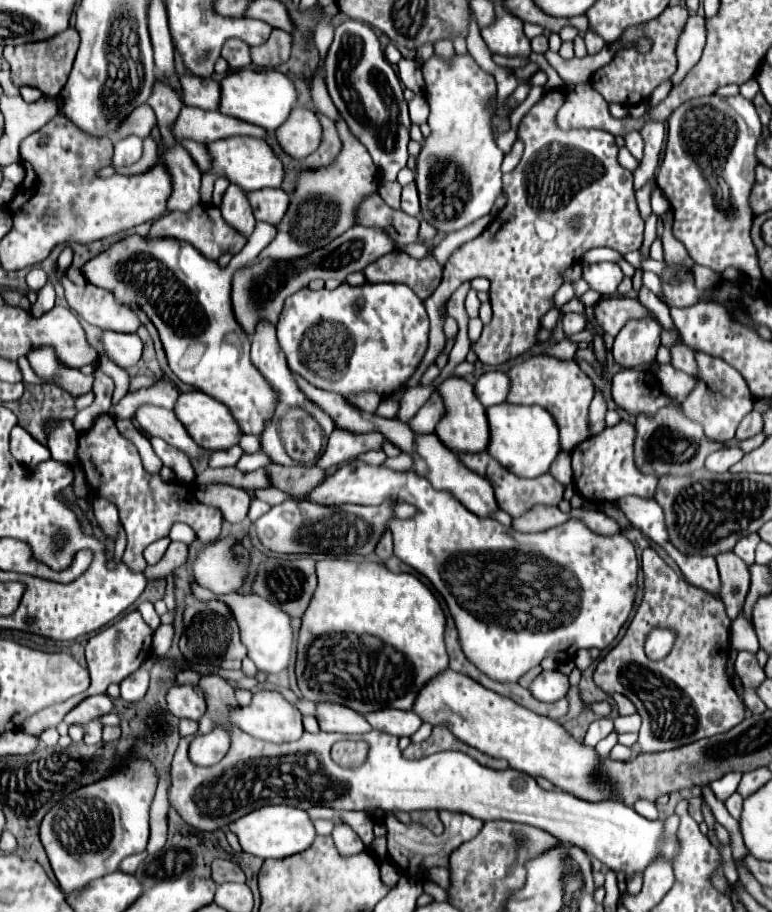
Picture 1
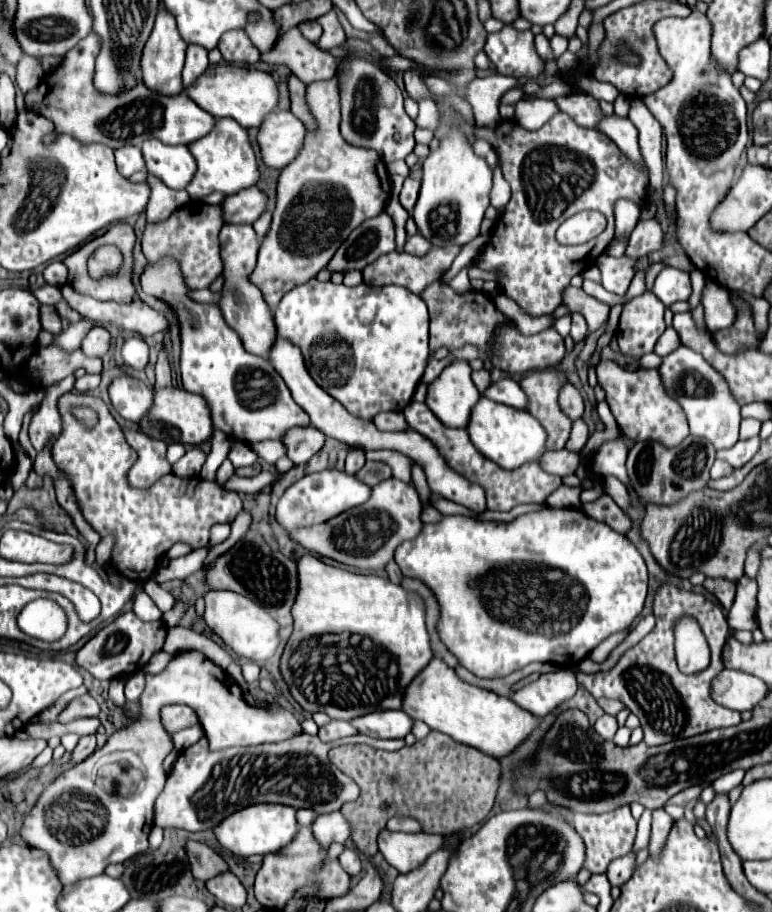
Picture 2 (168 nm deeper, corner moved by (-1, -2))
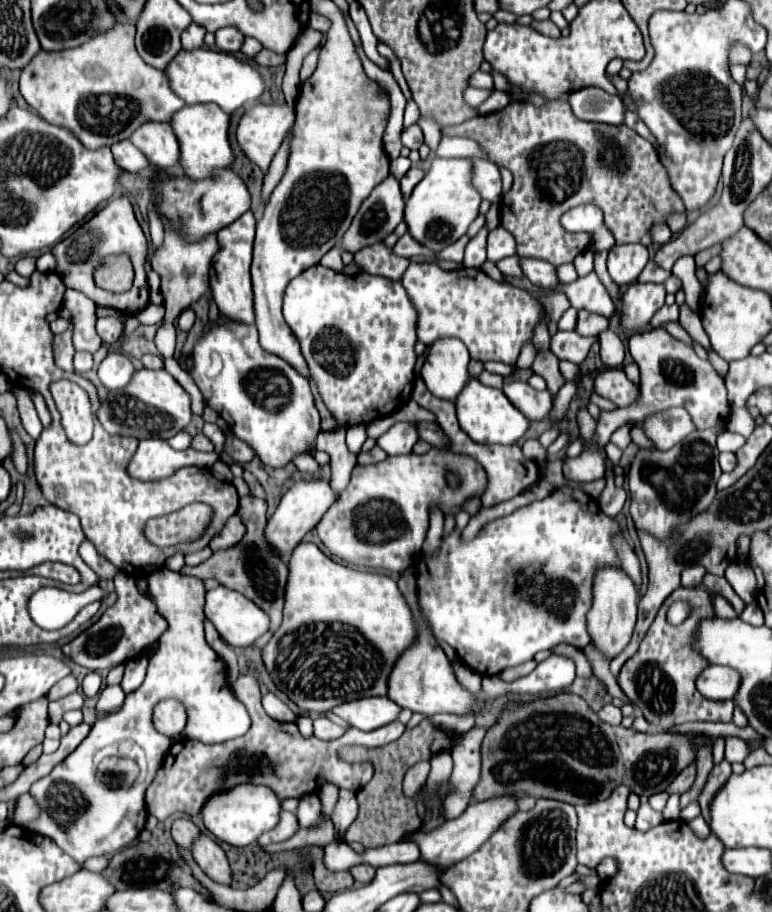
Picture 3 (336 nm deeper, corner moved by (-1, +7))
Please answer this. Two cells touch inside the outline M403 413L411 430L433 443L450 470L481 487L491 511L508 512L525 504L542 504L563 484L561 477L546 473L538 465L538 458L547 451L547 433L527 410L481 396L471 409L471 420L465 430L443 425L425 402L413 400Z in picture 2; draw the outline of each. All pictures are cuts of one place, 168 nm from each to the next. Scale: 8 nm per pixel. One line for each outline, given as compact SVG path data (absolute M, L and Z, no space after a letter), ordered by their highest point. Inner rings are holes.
M484 396L472 407L466 430L478 452L505 470L515 470L527 462L538 462L538 458L547 451L546 430L530 412L496 403Z
M413 400L403 409L403 413L411 430L418 432L420 435L425 435L426 439L433 443L447 465L450 466L450 470L460 474L468 482L475 483L475 485L481 487L487 501L487 509L491 511L508 512L513 508L517 508L517 506L525 504L542 504L546 502L546 498L555 489L558 489L563 484L561 477L546 473L540 468L538 462L524 463L524 466L515 470L505 470L499 467L497 463L478 452L472 444L466 429L453 429L443 425L436 415L433 415L432 410L426 406L425 402Z

